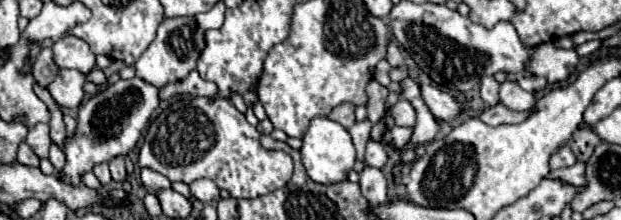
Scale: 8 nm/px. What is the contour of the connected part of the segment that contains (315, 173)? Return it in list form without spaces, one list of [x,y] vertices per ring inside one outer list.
[[[329,117],[311,119],[301,145],[301,159],[307,175],[317,183],[339,183],[347,179],[347,173],[353,169],[355,163],[355,147],[349,131],[341,123],[331,121]]]

